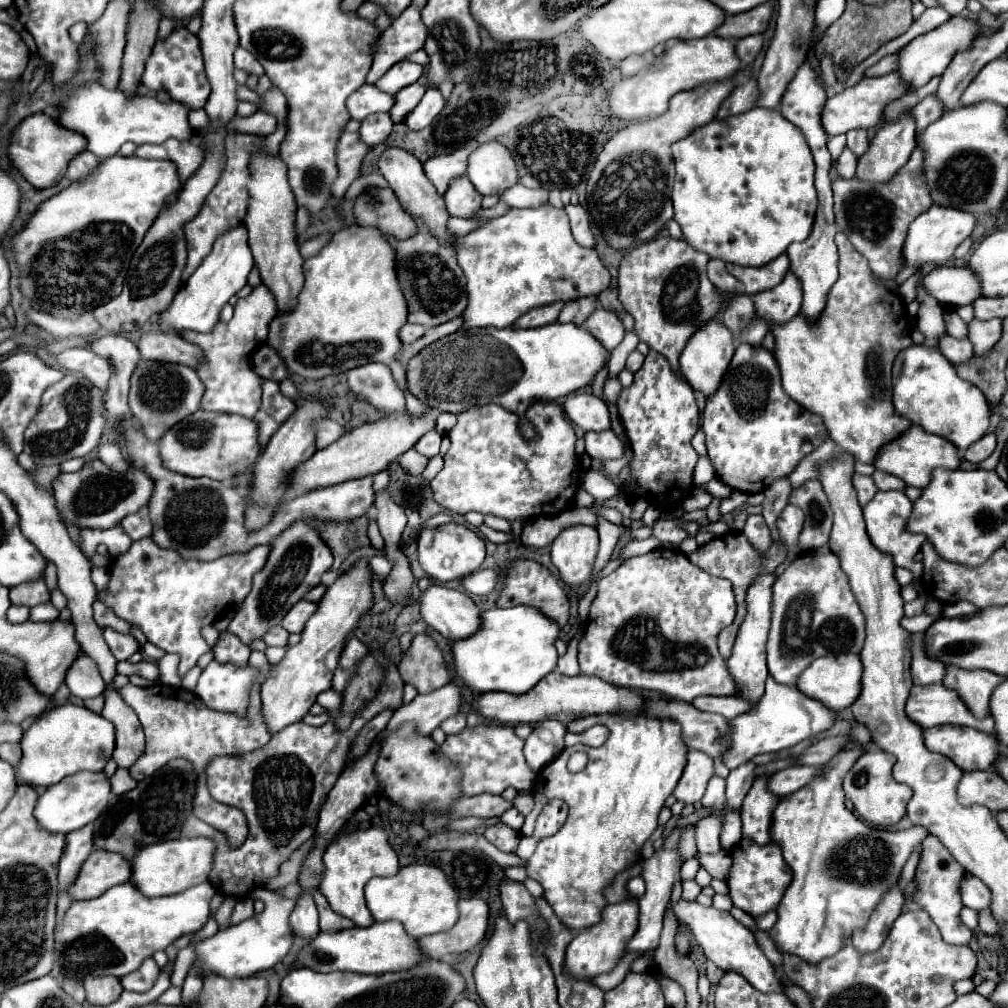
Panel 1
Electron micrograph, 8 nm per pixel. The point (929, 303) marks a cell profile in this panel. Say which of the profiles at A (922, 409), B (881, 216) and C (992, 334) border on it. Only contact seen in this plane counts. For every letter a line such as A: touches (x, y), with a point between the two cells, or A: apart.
A: touches (930, 347)
B: apart
C: apart

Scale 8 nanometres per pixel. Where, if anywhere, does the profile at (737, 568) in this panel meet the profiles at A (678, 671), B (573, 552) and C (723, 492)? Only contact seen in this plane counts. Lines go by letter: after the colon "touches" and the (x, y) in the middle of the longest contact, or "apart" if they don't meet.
A: touches (734, 600)
B: apart
C: apart

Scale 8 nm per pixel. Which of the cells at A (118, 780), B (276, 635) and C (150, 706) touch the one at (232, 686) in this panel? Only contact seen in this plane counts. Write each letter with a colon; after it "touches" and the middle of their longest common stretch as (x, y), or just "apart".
A: apart
B: apart
C: touches (227, 710)

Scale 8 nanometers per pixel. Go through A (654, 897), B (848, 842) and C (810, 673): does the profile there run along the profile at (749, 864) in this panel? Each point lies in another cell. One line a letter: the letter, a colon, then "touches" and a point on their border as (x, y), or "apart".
A: apart
B: touches (788, 866)
C: apart

